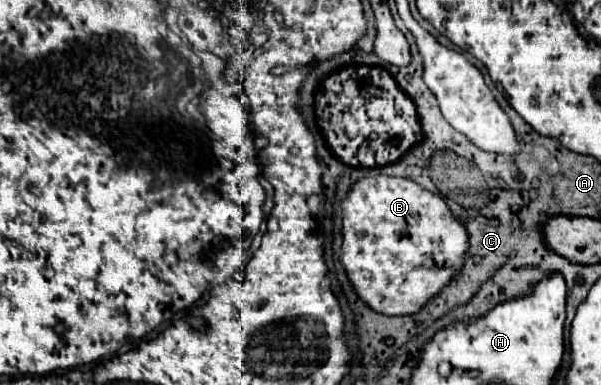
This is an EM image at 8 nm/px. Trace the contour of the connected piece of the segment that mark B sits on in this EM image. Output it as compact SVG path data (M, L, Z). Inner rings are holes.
M386 177L358 181L348 197L342 201L344 211L344 243L340 261L358 293L358 297L376 313L382 315L414 315L422 311L446 285L462 271L464 255L468 251L468 231L452 215L446 201L420 187L412 179Z

